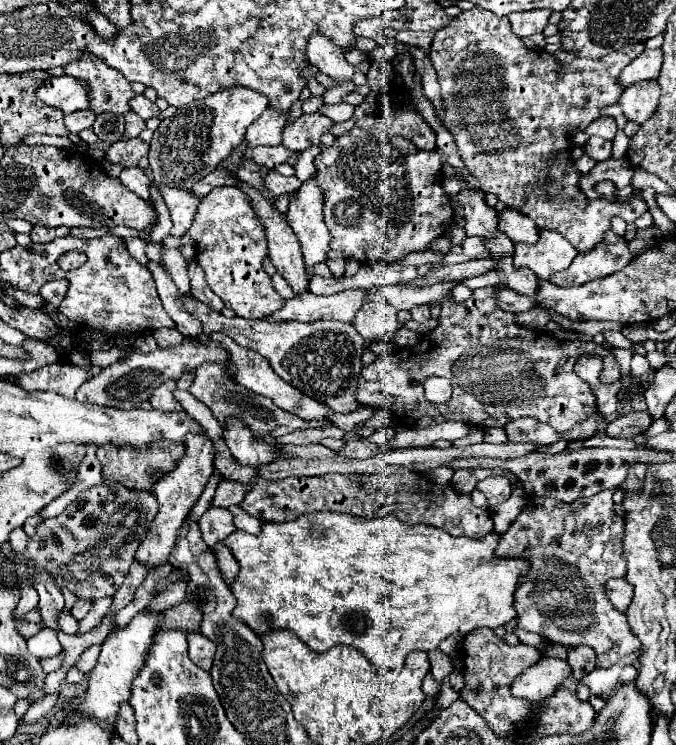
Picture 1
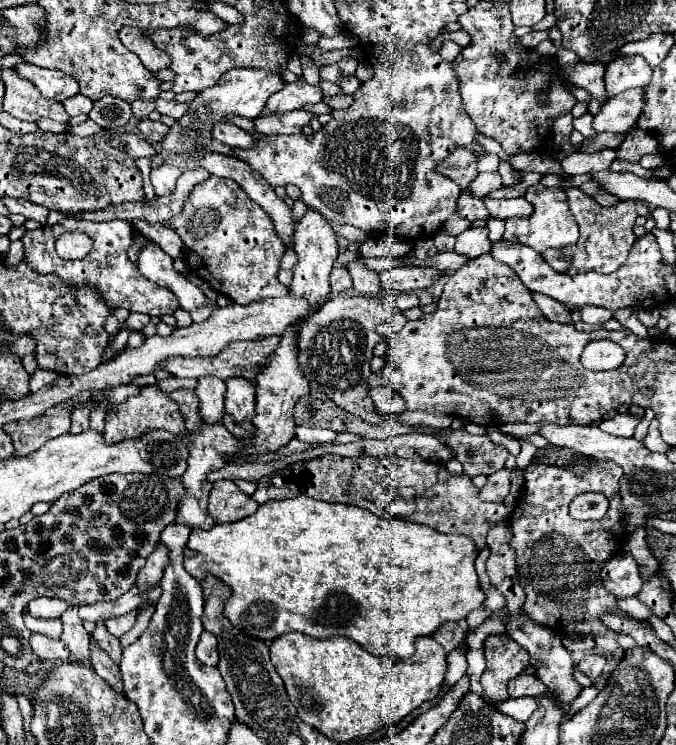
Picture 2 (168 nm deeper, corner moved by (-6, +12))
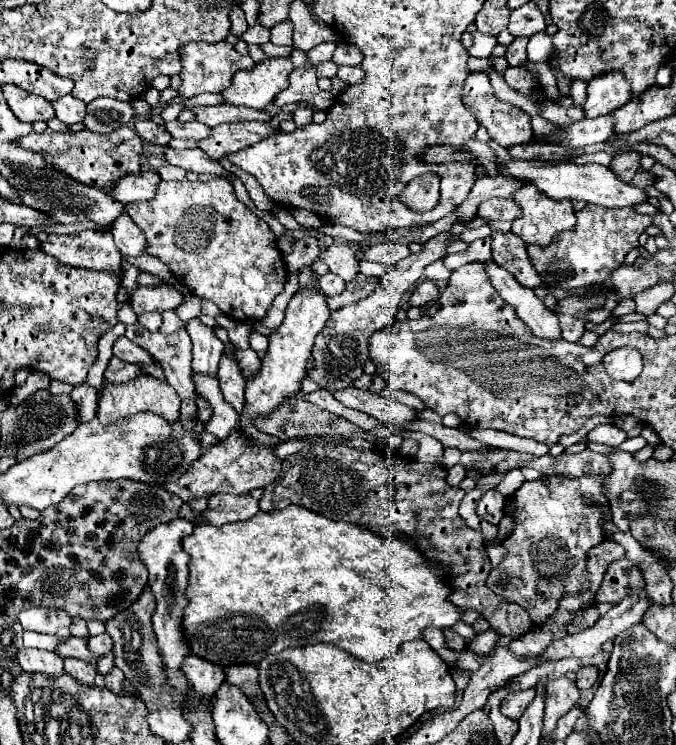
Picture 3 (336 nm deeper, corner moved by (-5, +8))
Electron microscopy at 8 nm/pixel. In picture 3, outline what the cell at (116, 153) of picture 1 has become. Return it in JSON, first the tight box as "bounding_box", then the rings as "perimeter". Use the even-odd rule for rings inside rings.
{"bounding_box":[135,118,171,146],"perimeter":[[[149,118],[139,120],[139,122],[135,124],[135,130],[137,130],[137,134],[139,134],[145,142],[155,144],[155,146],[167,146],[167,142],[171,140],[171,136],[169,136],[169,132],[165,130],[165,126],[163,126],[163,124],[155,124],[155,122],[151,122]]]}

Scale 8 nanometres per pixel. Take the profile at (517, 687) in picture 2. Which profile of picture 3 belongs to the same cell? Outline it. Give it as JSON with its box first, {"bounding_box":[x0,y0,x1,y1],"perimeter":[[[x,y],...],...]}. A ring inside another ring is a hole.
{"bounding_box":[501,688,533,720],"perimeter":[[[533,688],[523,690],[523,692],[513,692],[509,694],[503,702],[501,702],[501,712],[505,716],[509,716],[511,720],[519,720],[521,712],[525,712],[525,708],[533,702]]]}

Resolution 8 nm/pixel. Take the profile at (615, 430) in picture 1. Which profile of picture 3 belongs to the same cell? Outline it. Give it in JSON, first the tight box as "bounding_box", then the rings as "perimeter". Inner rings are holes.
{"bounding_box":[587,424,627,446],"perimeter":[[[613,424],[597,426],[587,434],[589,442],[599,442],[599,444],[607,444],[607,446],[619,446],[621,442],[625,442],[625,438],[627,438],[625,432]]]}

